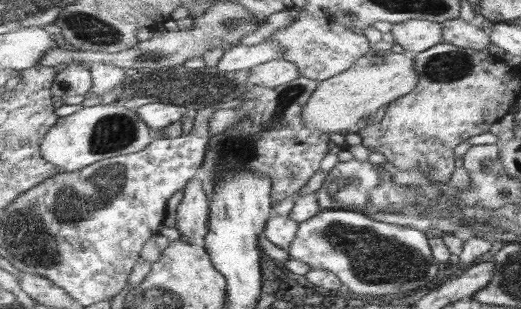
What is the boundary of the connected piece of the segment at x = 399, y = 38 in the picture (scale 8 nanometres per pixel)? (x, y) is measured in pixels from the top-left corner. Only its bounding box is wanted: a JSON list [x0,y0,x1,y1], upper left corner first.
[390,20,445,54]

